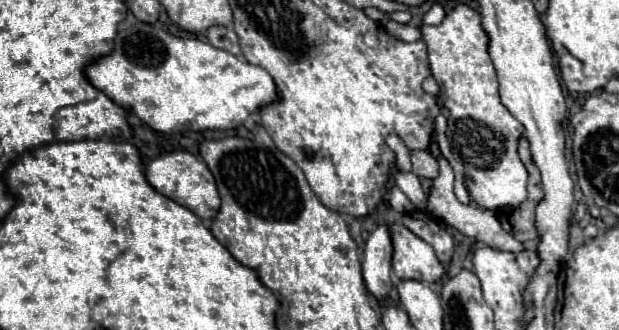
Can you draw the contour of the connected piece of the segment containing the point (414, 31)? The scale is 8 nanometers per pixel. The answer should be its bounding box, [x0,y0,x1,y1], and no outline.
[386,20,422,42]

